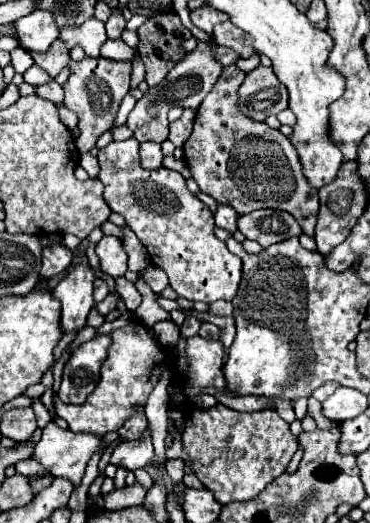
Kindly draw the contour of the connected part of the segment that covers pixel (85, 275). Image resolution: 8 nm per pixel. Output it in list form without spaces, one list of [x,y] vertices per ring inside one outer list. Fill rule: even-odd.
[[[64,235],[64,245],[74,251],[72,271],[52,289],[52,297],[62,303],[60,325],[64,335],[68,335],[86,327],[88,313],[94,305],[94,299],[92,299],[94,273],[88,269],[86,259],[76,257],[76,247],[80,245],[78,237]]]

